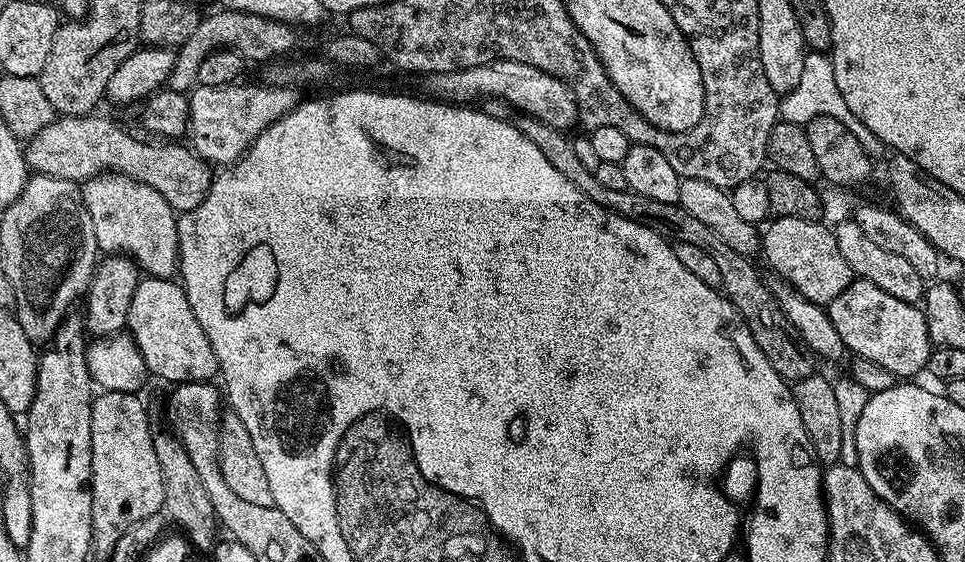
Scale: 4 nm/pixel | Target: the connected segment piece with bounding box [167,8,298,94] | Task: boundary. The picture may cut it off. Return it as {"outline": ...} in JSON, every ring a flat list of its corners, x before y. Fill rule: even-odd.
{"outline":[[225,8,219,9,219,11,203,15,188,40,177,47,175,62,167,81,167,85,175,92,186,94,197,85,199,67,214,51,236,52,247,61,256,60,258,64,262,64,283,57,294,50,292,48,295,46,298,36,297,29,293,25,248,11,230,11]]}

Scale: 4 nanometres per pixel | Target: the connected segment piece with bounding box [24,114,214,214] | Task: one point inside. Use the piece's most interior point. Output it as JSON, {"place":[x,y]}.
{"place":[79,148]}

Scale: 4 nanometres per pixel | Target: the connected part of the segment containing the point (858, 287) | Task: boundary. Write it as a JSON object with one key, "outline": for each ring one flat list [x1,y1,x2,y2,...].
{"outline":[[856,278,847,290,838,294,838,298,834,298,826,305,826,311,834,330,838,330,838,338,842,338,845,349,853,357,861,356,870,359,878,366,885,367,897,378,912,378,915,377,912,376,915,372,923,373,927,369,928,355,932,353,934,345,932,339,928,337,926,318,917,305,899,301,872,281]]}

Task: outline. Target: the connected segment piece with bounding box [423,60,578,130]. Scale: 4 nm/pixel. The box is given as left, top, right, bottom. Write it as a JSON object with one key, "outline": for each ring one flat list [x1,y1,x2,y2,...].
{"outline":[[494,60,491,64,453,72,433,72,425,75,423,80,424,88,428,91,425,93,444,102,476,102,472,100,497,96,517,112,538,118,561,130,568,130,568,127,572,123,575,125,578,120,576,99,568,85,562,83,554,74,546,74,546,70,538,70,538,66,530,66,526,62]]}

